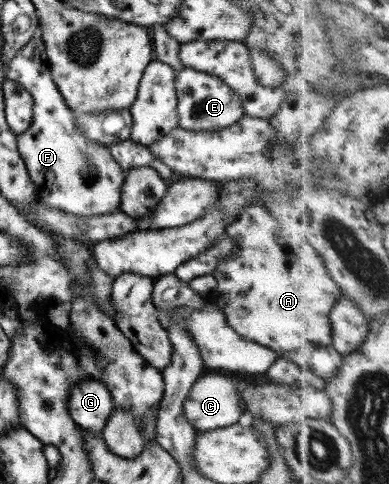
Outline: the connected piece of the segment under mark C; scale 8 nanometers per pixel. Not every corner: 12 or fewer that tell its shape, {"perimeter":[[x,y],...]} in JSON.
{"perimeter":[[196,379],[182,406],[197,431],[232,426],[244,413],[238,381]]}

